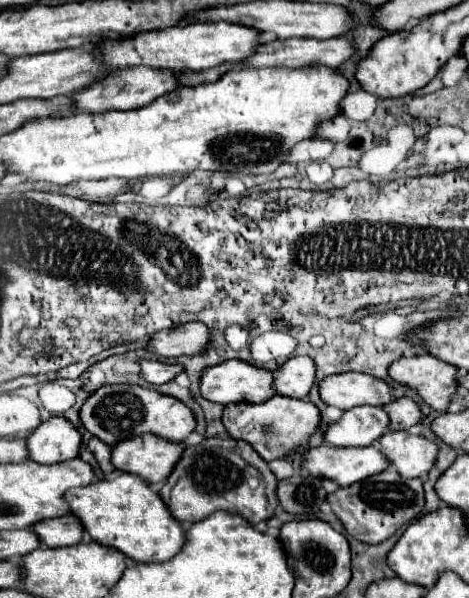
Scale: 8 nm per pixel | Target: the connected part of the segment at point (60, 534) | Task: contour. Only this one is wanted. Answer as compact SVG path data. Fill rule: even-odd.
M72 514L52 518L48 522L40 522L32 530L36 530L36 534L40 534L40 538L44 538L44 546L48 546L48 548L78 544L84 538L84 526Z

